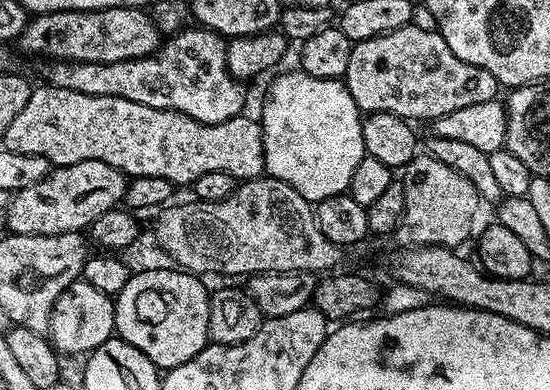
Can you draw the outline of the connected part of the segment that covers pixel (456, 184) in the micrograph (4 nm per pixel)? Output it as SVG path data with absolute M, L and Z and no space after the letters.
M418 154L405 165L399 182L403 186L405 209L401 223L397 225L395 240L401 246L424 246L434 244L440 248L456 249L469 236L473 219L477 216L479 197L475 186L463 174L451 170L439 158L428 154Z

